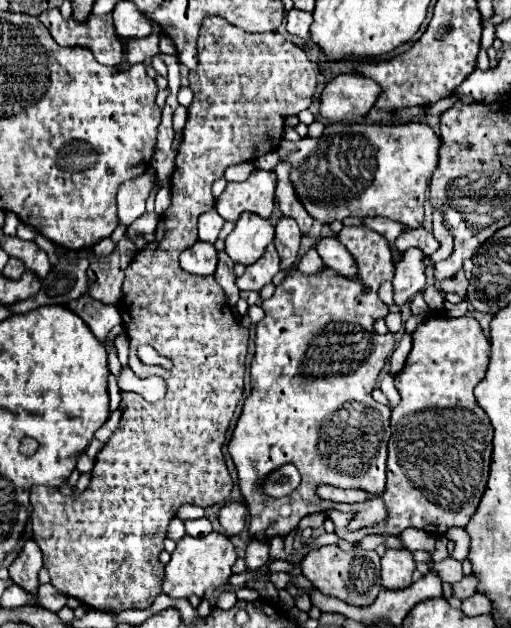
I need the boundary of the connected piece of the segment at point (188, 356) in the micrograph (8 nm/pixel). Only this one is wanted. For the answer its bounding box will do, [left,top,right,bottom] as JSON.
[31,16,317,612]

